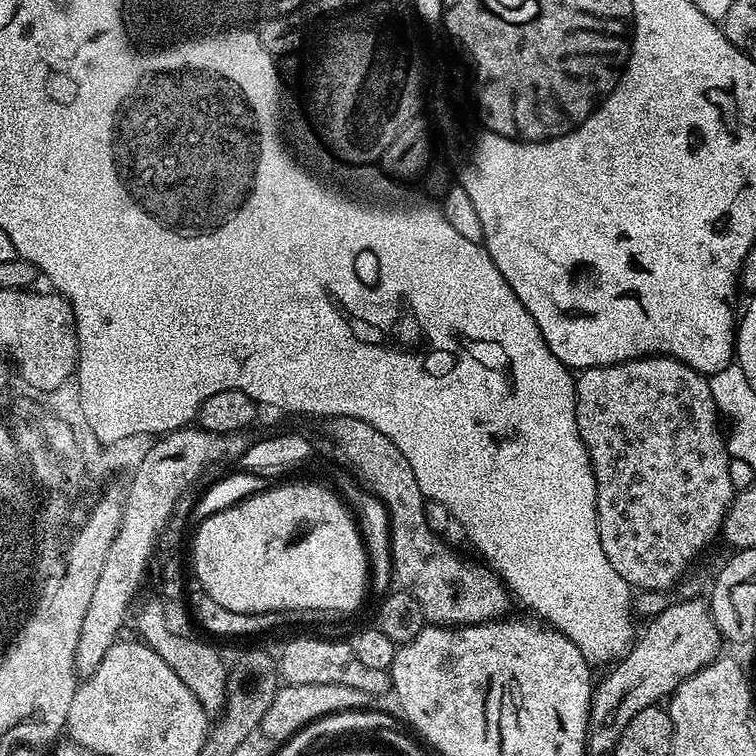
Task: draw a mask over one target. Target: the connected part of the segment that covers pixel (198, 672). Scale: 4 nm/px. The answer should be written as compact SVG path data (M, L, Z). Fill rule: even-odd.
M146 601L137 612L135 609L134 620L135 616L136 632L140 635L137 637L152 648L154 654L158 654L158 658L162 658L162 662L166 662L166 666L170 666L170 670L174 670L174 674L178 674L178 678L182 678L186 690L190 690L190 694L194 694L194 698L198 698L205 717L219 717L227 700L229 665L224 665L223 658L207 644L207 642L209 643L207 639L204 639L205 641L191 640L190 637L175 632L168 625L168 616L158 601Z

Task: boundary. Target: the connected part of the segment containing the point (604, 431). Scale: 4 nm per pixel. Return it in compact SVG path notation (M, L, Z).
M644 356L640 360L627 360L621 364L586 368L575 377L578 434L586 446L596 479L596 520L602 550L606 550L606 558L610 558L610 566L614 566L614 570L618 570L618 574L622 574L622 578L633 589L667 593L670 588L676 588L685 579L683 576L687 574L688 567L703 554L704 548L710 547L712 539L721 535L724 519L734 497L734 487L726 436L723 431L720 433L722 416L710 394L708 379L705 373L696 372L673 356Z

